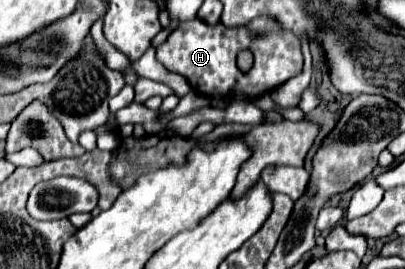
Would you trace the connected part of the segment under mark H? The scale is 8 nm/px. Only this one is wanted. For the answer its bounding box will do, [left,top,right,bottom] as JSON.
[157,16,303,100]

